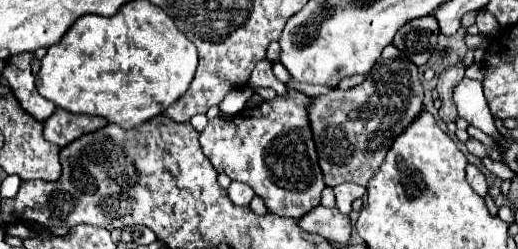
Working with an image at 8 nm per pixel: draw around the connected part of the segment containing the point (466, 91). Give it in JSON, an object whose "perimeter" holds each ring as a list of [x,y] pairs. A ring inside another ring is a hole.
{"perimeter":[[[463,77],[461,83],[453,91],[453,101],[457,105],[459,117],[463,117],[469,125],[479,127],[489,137],[497,135],[497,127],[491,117],[491,111],[487,109],[481,81],[473,81],[473,79]]]}

